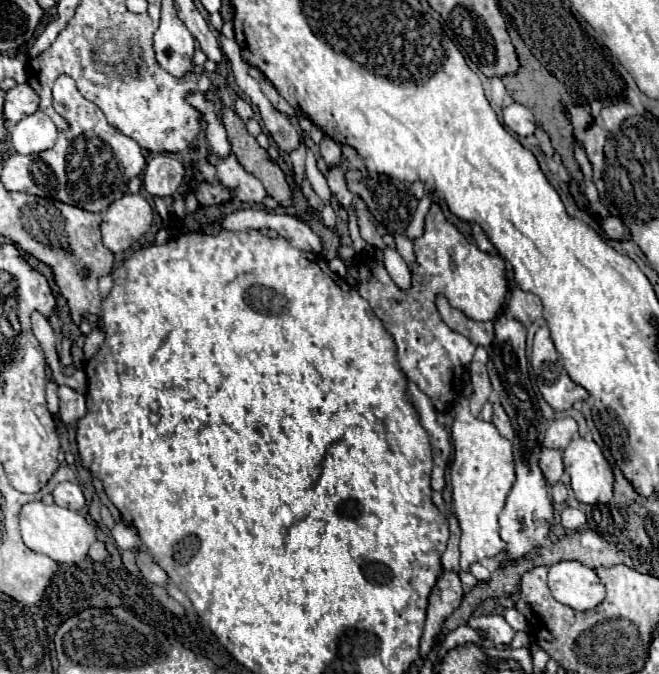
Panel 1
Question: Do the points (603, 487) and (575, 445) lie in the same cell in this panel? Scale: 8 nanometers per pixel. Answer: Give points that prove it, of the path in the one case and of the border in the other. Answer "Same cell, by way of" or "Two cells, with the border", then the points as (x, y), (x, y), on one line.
Same cell, by way of (584, 469)

